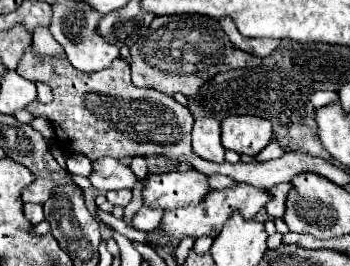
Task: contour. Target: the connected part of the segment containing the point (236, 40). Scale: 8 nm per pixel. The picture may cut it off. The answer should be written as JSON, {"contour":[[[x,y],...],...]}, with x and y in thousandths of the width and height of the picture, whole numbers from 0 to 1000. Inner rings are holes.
{"contour":[[[651,64],[634,71],[629,94],[634,94],[640,124],[651,132],[651,147],[663,154],[663,169],[680,177],[680,184],[691,184],[691,192],[703,192],[703,199],[714,199],[714,207],[760,214],[760,207],[771,207],[800,169],[794,147],[709,147],[709,139],[691,139],[680,124],[680,109],[669,102],[663,71],[651,71]]]}

